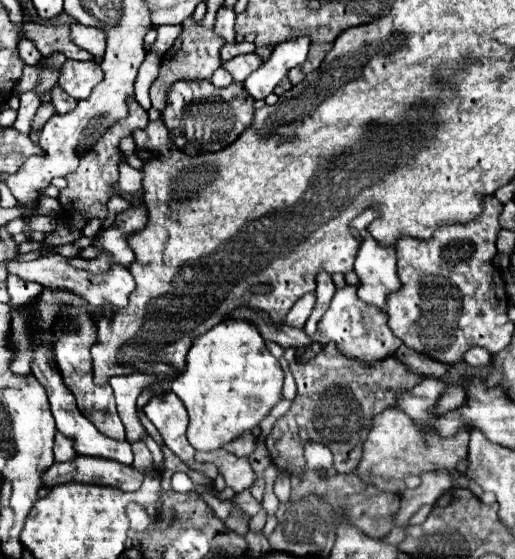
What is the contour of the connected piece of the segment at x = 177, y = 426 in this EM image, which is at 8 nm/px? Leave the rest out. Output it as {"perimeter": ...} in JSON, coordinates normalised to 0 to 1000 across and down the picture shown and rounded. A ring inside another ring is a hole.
{"perimeter":[[[326,701],[318,712],[295,712],[280,726],[283,744],[295,751],[295,758],[307,766],[307,773],[318,784],[318,794],[357,826],[365,837],[396,844],[396,834],[377,823],[377,805],[361,787],[361,762],[365,762],[365,741],[357,723],[350,723],[350,712],[338,701]]]}

